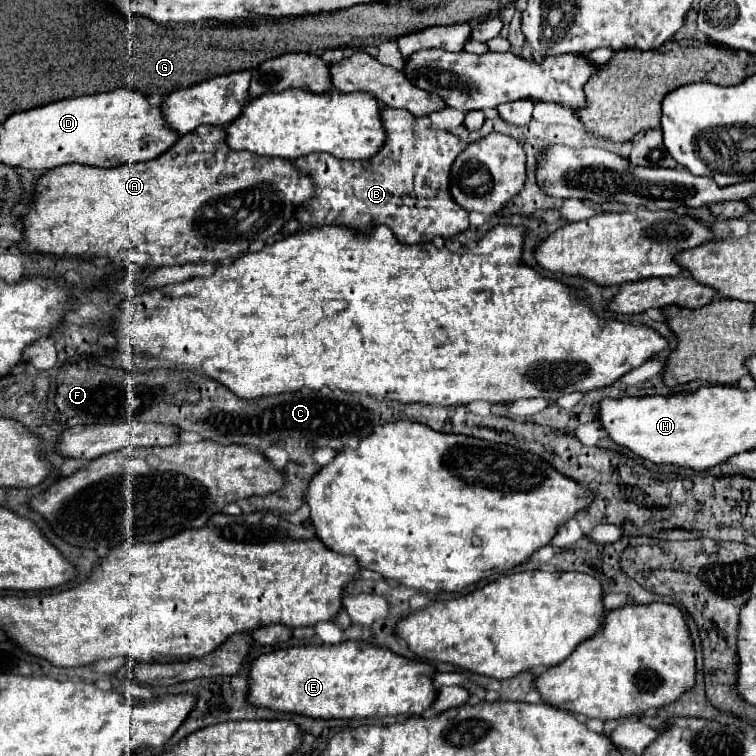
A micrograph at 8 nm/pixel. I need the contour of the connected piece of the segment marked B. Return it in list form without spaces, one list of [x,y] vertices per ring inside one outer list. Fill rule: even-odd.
[[[382,108],[382,122],[388,132],[380,154],[366,162],[346,162],[330,154],[308,154],[294,164],[312,176],[316,196],[302,204],[296,218],[302,224],[340,224],[362,232],[386,224],[402,244],[426,244],[434,236],[450,238],[468,228],[468,212],[454,204],[448,192],[448,176],[454,158],[464,148],[462,142],[436,130],[430,118],[414,118],[408,110]]]

